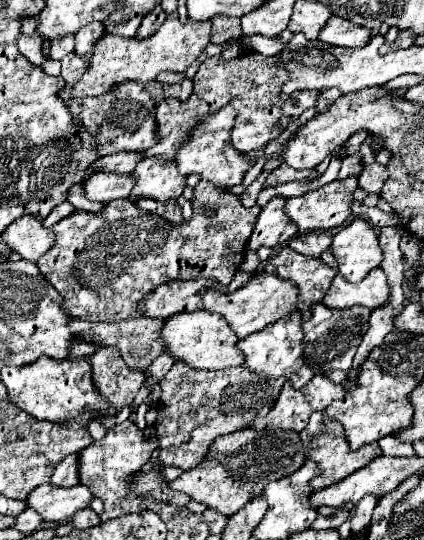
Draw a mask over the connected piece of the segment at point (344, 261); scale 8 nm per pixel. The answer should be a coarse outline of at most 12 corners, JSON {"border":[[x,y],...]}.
{"border":[[362,218],[334,232],[330,252],[348,282],[382,260],[378,236]]}

